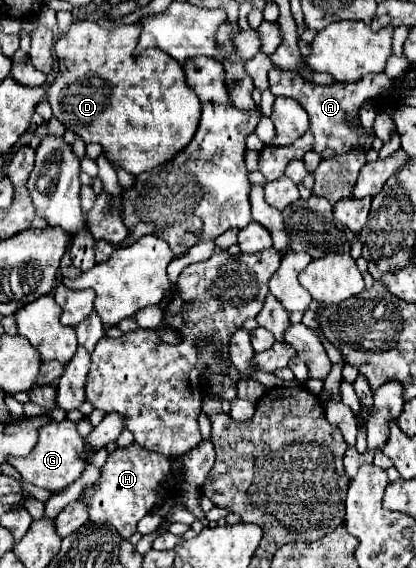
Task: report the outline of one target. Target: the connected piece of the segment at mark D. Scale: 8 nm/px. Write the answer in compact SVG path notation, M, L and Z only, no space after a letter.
M92 19L74 21L54 45L58 73L46 93L54 117L64 123L66 129L78 135L86 145L100 143L112 167L122 167L130 175L148 173L172 161L192 141L200 121L200 101L192 87L186 85L178 61L156 48L134 56L138 31L138 25L120 25L114 31L102 31Z

